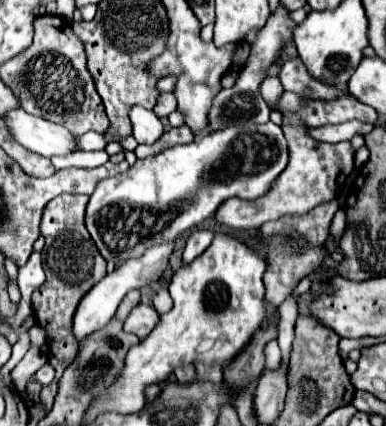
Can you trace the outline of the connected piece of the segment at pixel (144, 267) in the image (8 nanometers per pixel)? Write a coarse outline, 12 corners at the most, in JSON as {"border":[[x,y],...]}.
{"border":[[175,243],[151,247],[107,273],[81,299],[81,341],[111,321],[131,289],[159,281]]}

